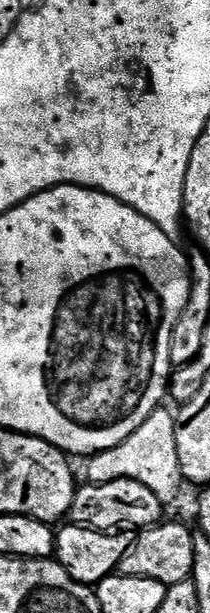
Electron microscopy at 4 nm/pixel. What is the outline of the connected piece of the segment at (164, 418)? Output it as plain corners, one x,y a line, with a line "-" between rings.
164,406
155,408
150,418
146,418
146,422
142,422
142,426
138,426
138,430
134,430
134,434
126,438
126,442
118,442
118,446
105,452
98,452
91,457
87,461
87,483
105,484
130,478
134,482
142,482
144,486
150,486
150,490
158,494
162,503
166,506
171,505
171,500
180,492
182,477
178,466
176,417
171,411
168,413
166,409
167,407

